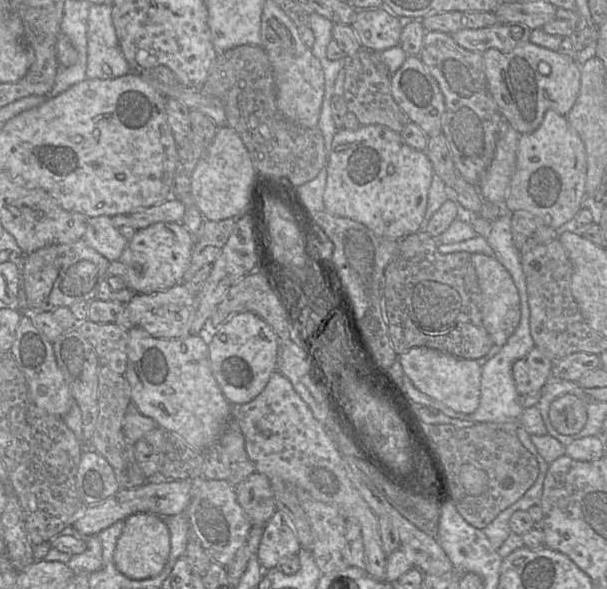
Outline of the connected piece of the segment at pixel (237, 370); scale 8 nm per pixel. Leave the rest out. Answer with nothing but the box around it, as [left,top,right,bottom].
[208,312,279,406]

